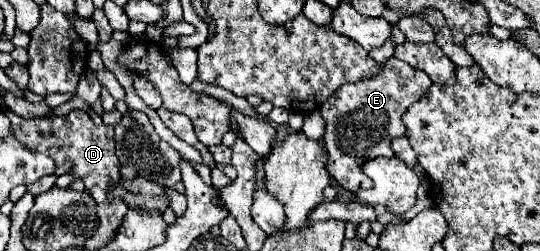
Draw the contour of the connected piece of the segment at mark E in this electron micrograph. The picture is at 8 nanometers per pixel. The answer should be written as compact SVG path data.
M393 56L383 64L381 76L365 82L343 84L323 102L321 116L327 124L323 144L329 152L331 176L341 188L353 194L371 188L371 178L363 174L361 166L377 156L393 156L391 140L395 136L407 136L407 128L401 116L413 102L427 94L431 84L433 82L425 72Z

